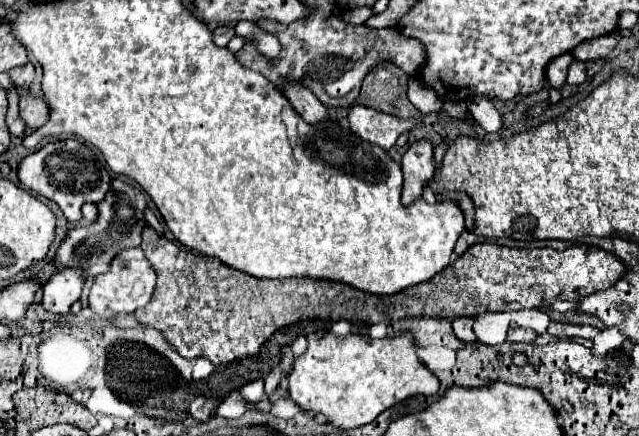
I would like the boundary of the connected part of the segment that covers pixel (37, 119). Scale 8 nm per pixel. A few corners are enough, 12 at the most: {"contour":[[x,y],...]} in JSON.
{"contour":[[31,95],[19,99],[19,117],[29,129],[47,121],[49,107]]}

